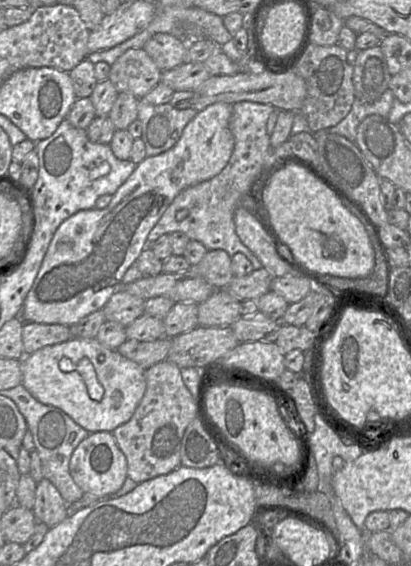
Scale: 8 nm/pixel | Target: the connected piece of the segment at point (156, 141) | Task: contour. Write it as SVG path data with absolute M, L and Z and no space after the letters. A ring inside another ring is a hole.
M138 98L138 118L142 124L142 135L146 147L146 155L154 156L172 148L180 139L185 126L198 113L194 108L176 109L170 103L161 105L149 104L142 98Z

